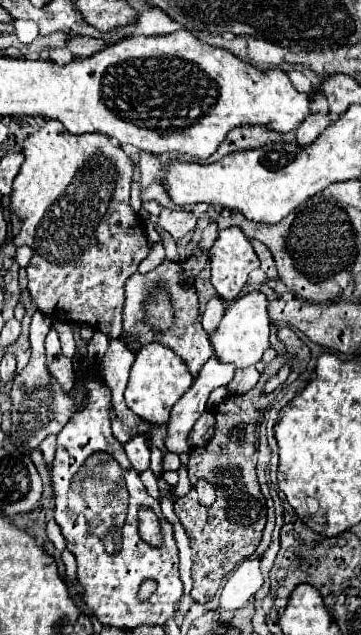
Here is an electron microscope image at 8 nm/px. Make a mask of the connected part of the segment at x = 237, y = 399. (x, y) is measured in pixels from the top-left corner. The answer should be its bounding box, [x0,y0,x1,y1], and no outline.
[175,328,309,602]

